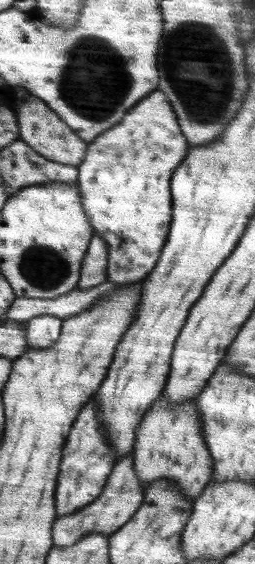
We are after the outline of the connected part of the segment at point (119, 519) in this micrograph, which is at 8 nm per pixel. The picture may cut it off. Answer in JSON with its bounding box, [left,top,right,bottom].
[52,454,146,546]

